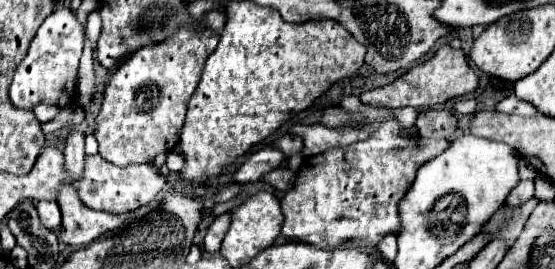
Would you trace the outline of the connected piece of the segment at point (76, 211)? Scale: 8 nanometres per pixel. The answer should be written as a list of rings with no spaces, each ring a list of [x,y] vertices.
[[[67,182],[61,186],[57,202],[63,214],[61,240],[69,246],[89,246],[95,238],[107,232],[121,230],[129,224],[129,220],[135,218],[135,212],[109,214],[109,212],[89,210],[87,206],[81,204],[79,196]]]

